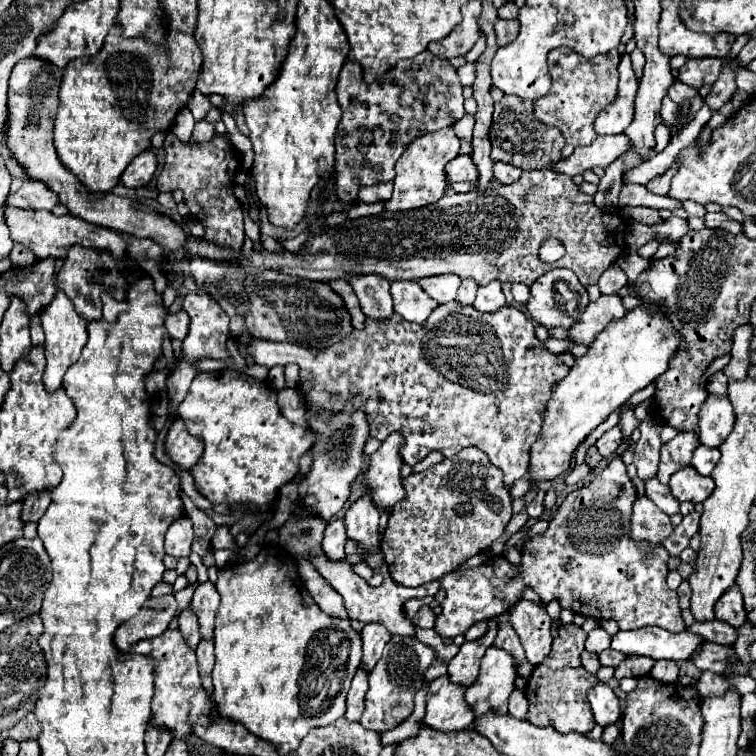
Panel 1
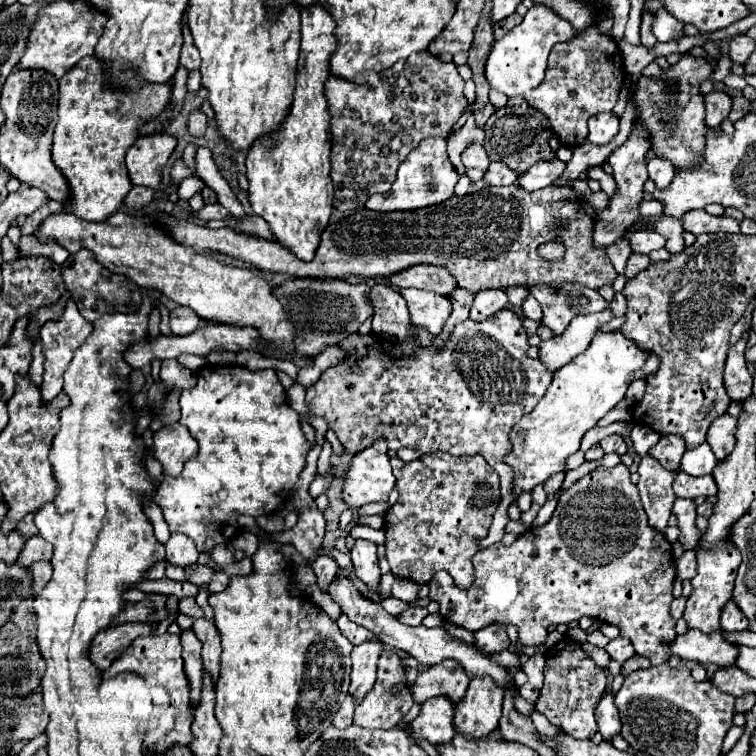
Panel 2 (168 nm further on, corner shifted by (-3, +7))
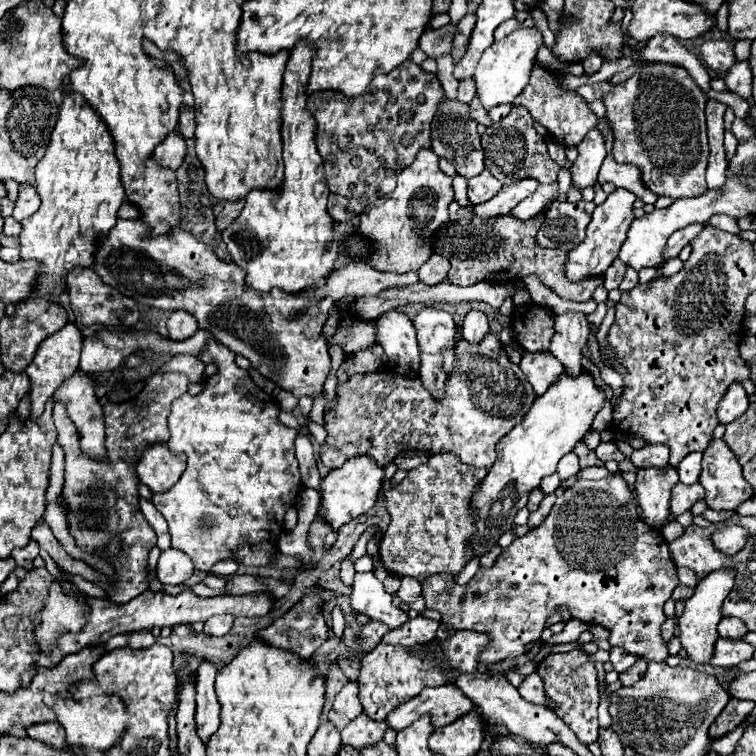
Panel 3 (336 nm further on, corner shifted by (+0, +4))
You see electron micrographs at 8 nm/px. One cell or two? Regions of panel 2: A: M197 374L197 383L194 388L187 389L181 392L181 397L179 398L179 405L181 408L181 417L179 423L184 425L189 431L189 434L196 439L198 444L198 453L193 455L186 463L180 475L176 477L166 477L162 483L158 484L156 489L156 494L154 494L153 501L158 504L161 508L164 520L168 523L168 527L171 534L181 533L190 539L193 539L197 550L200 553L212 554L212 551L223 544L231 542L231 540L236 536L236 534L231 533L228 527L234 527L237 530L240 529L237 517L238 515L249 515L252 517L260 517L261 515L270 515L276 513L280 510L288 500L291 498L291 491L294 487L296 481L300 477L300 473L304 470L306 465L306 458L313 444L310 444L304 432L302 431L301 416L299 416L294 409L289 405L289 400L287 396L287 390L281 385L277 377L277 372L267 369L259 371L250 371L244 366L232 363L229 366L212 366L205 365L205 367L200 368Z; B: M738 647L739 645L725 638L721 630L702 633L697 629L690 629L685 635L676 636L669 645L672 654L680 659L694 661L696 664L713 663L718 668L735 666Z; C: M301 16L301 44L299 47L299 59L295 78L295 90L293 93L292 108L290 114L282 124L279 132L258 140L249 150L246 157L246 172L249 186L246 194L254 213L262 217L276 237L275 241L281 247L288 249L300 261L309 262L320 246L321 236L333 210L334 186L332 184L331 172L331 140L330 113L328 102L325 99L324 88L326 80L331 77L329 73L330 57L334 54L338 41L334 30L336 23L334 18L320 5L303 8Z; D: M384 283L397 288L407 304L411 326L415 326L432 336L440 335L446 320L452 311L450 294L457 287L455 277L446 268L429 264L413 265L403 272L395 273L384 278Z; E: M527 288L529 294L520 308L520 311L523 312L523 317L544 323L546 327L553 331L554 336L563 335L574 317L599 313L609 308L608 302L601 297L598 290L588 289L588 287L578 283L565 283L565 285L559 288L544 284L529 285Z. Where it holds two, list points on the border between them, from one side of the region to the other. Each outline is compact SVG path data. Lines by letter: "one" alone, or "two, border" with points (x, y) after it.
A: one
B: one
C: one
D: two, border (399, 290), (406, 287), (429, 289), (440, 295), (448, 296)
E: two, border (528, 294), (540, 307), (541, 321)

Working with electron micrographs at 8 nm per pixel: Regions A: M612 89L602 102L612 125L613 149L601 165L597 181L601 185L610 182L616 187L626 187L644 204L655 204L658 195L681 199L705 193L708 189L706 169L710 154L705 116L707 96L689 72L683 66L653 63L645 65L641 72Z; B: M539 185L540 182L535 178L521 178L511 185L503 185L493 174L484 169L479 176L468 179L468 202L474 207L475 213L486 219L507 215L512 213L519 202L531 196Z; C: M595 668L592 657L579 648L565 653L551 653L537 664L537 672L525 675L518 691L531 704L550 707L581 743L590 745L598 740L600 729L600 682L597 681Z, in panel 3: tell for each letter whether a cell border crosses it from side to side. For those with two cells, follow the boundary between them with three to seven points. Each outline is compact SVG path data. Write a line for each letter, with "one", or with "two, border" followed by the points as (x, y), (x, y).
A: two, border (610, 153), (618, 163), (634, 164), (639, 169), (643, 184), (658, 194)
B: two, border (504, 185), (486, 201), (476, 203), (473, 206)
C: two, border (537, 672), (542, 681), (544, 696), (550, 706)

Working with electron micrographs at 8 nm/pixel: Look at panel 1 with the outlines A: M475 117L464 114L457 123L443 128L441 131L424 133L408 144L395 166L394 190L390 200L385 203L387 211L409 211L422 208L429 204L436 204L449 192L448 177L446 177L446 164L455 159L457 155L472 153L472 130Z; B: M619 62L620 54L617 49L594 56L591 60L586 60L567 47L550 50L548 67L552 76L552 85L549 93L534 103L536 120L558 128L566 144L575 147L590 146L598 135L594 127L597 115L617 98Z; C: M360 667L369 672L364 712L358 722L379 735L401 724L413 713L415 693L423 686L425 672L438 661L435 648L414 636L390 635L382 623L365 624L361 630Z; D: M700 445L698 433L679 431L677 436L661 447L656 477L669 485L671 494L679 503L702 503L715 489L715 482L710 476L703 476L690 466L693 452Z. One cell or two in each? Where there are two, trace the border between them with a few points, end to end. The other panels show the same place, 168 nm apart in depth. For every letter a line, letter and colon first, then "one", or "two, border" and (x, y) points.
A: two, border (452, 125), (454, 134), (459, 141), (459, 154)
B: one
C: two, border (391, 635), (379, 659), (369, 672)
D: two, border (689, 466), (687, 465), (677, 470), (669, 478), (668, 484)

